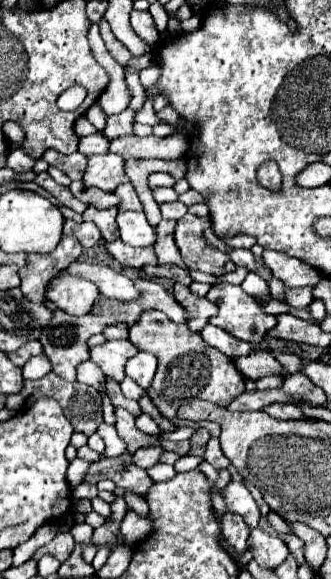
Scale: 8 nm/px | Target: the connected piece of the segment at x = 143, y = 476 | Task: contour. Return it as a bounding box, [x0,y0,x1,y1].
[82,452,154,496]

